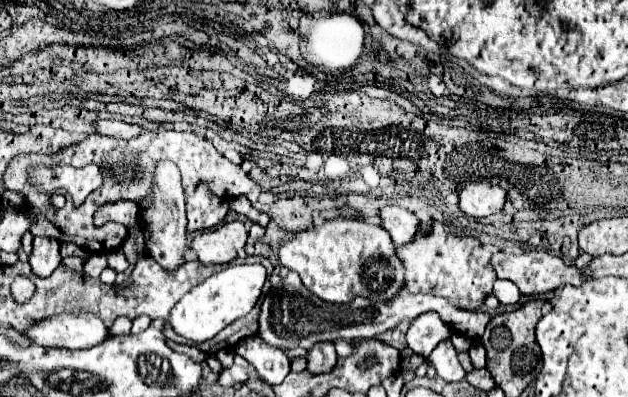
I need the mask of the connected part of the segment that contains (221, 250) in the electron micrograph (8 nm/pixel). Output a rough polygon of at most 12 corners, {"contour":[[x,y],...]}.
{"contour":[[242,221],[194,237],[202,263],[230,263],[246,245]]}

